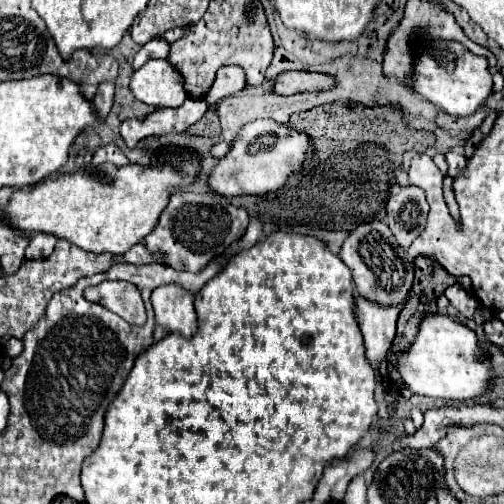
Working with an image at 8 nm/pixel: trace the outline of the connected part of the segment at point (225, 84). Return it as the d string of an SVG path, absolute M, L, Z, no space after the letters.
M223 66L217 70L215 94L207 94L207 102L213 104L223 96L233 96L247 86L247 76L239 66Z

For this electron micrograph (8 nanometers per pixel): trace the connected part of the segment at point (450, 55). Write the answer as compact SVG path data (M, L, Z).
M427 40L423 46L425 50L417 54L413 64L413 76L409 84L411 90L453 116L469 116L481 108L493 86L487 60L483 56L471 54L455 40Z

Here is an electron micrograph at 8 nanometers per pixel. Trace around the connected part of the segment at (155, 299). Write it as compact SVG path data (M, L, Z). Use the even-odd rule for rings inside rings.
M163 284L153 290L151 304L155 320L169 332L179 332L191 338L197 332L197 314L193 308L193 294L179 284Z

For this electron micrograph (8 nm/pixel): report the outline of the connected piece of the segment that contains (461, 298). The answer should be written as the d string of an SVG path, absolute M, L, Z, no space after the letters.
M459 284L449 286L447 292L445 292L445 296L459 310L459 314L463 316L463 320L469 320L475 314L477 306L479 306L479 302L473 298L473 294L469 290L465 290L463 286L459 286Z

